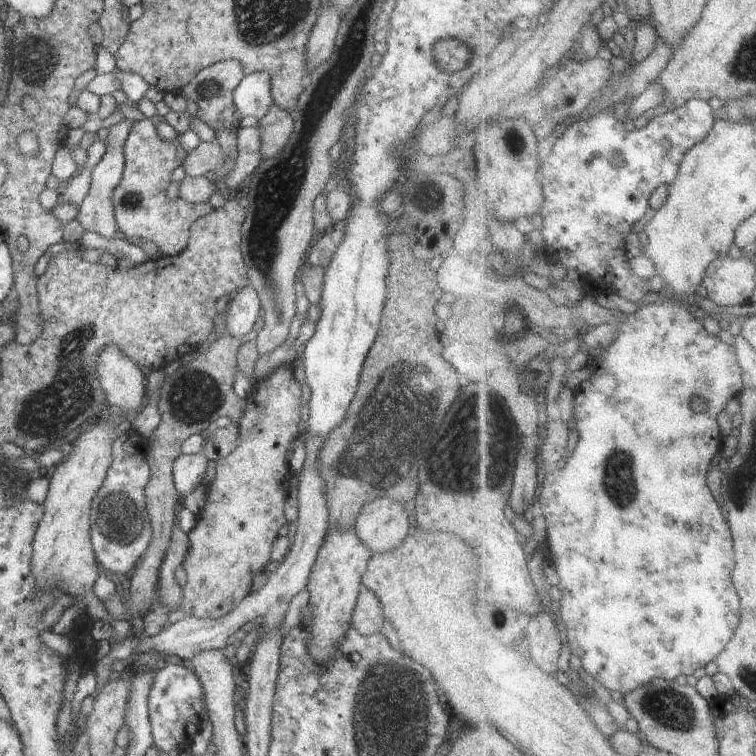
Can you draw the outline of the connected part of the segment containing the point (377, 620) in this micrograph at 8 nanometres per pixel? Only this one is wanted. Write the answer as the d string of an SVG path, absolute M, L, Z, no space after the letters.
M364 585L360 586L360 594L356 600L356 608L352 612L351 624L364 636L378 634L384 626L384 612L382 612L380 600Z

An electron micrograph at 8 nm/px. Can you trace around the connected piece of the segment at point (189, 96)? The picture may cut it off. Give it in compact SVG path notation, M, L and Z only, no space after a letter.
M236 60L216 62L216 64L200 70L190 81L190 84L187 84L179 94L186 100L194 102L197 106L195 117L206 122L210 128L233 128L236 130L241 118L236 106L234 106L232 92L236 90L244 77L244 70L242 70L240 62L236 62Z

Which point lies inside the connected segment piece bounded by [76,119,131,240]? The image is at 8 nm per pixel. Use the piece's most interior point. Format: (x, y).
(96, 214)

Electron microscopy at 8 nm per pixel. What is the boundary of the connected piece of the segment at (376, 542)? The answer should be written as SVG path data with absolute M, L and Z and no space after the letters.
M376 498L364 504L358 512L355 530L372 554L396 550L408 536L408 516L392 498Z

